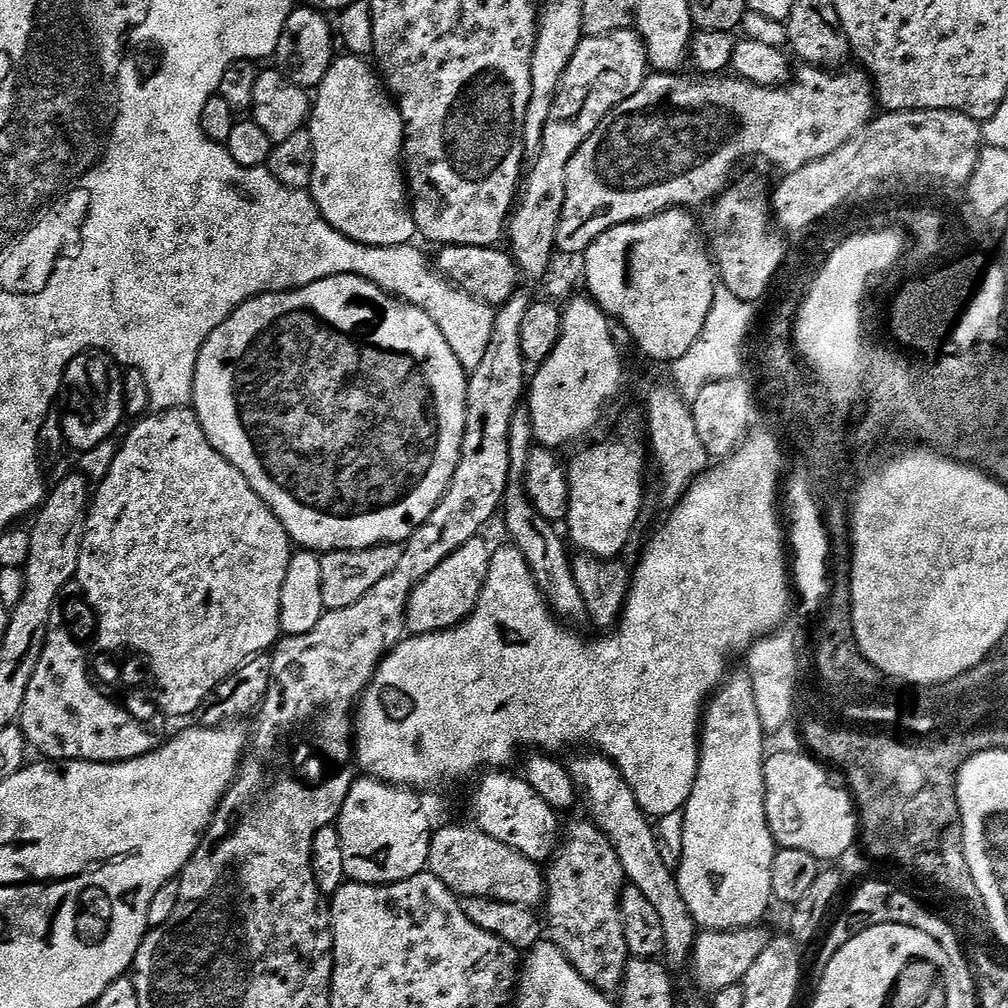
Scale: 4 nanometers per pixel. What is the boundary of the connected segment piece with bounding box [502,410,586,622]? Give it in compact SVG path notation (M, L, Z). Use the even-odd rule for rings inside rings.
M518 410L510 422L509 432L510 446L510 474L508 475L508 488L504 491L502 505L502 517L508 532L512 535L511 543L520 551L522 558L532 571L532 577L536 585L540 587L540 593L544 601L561 621L584 620L586 616L586 602L582 602L582 594L578 590L578 582L574 582L572 573L572 561L566 540L563 535L556 533L557 525L553 521L542 518L538 510L533 506L524 489L524 475L528 459L534 447L532 435L532 419L526 410ZM564 544L565 548L564 549Z

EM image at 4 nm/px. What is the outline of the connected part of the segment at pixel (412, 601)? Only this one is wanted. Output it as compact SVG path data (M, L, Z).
M483 535L476 536L466 542L466 546L454 550L446 562L438 562L438 566L434 566L434 570L430 570L430 574L426 574L426 578L412 589L404 615L405 629L411 635L421 636L456 628L472 613L484 589L494 551L493 545L488 545L484 539Z

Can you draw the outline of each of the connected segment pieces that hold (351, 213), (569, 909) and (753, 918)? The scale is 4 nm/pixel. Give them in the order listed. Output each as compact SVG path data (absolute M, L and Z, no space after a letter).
M344 54L333 59L326 78L315 89L310 113L310 131L314 142L314 174L310 195L316 201L324 221L359 244L366 246L402 246L417 239L416 220L406 191L406 173L402 167L404 119L377 69L367 59Z
M595 823L567 825L567 839L546 868L546 936L597 990L612 994L624 980L630 959L620 917L620 895L626 887L622 862Z
M744 670L735 672L733 671L725 679L724 683L720 685L718 691L706 705L700 734L700 765L698 766L698 774L694 782L694 790L690 794L687 804L682 809L684 833L680 836L680 872L678 868L678 871L675 873L678 886L682 890L682 898L686 898L686 906L694 918L697 929L707 930L709 932L734 932L737 928L750 928L759 925L761 923L760 919L768 912L768 904L771 905L773 903L770 870L774 866L774 858L778 851L778 845L768 825L766 802L764 801L764 762L766 759L764 739L766 739L766 733L760 721L758 706L754 702L752 677Z

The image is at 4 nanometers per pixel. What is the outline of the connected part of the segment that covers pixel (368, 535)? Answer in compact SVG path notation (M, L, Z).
M327 276L324 280L307 284L305 288L294 288L291 292L265 292L263 296L256 296L254 299L246 301L242 306L238 306L238 310L234 310L234 314L230 314L230 318L226 318L226 322L222 322L222 326L218 326L218 330L214 330L214 334L210 334L210 338L206 338L206 342L198 354L192 404L194 405L195 414L200 420L202 430L214 446L214 450L218 450L218 454L222 454L244 475L246 482L250 482L252 489L268 503L268 509L280 519L282 526L293 541L301 549L323 554L326 552L341 552L342 550L374 548L378 544L403 545L405 540L409 540L423 526L426 518L430 518L430 514L446 494L462 454L464 427L467 418L468 382L469 373L465 372L463 366L458 362L454 350L450 350L446 338L442 338L442 330L438 330L438 326L434 326L434 322L424 311L412 304L406 304L402 300L390 298L388 293L381 292L378 286L374 286L370 281L357 276Z

